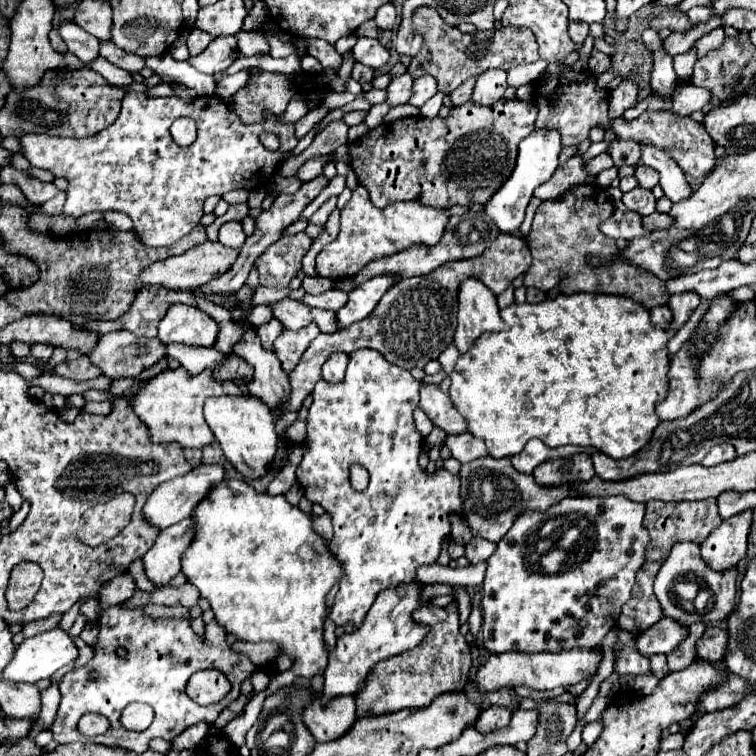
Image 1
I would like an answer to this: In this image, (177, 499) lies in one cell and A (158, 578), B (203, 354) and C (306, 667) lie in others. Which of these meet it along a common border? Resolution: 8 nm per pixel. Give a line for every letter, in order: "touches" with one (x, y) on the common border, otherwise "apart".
A: touches (174, 523)
B: apart
C: touches (205, 495)

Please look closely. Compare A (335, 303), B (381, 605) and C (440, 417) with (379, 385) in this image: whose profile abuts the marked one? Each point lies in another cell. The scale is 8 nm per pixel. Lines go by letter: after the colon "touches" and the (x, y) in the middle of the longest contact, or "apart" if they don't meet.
A: apart
B: touches (377, 596)
C: touches (419, 395)

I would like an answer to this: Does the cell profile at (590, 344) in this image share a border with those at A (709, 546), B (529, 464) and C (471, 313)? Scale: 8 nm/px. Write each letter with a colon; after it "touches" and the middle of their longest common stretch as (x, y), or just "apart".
A: apart
B: touches (555, 447)
C: touches (487, 331)

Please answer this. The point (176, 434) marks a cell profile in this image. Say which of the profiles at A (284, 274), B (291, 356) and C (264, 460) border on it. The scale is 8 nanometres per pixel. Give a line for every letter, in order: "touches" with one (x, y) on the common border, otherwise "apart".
A: apart
B: apart
C: touches (204, 405)

